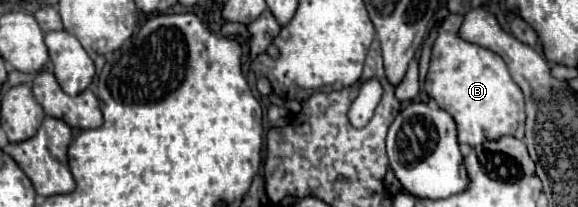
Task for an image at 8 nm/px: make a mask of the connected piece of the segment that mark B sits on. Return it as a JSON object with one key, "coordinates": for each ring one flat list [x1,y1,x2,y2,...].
{"coordinates":[[445,20,441,24,439,36,433,44,425,92,439,104,439,108,455,118,461,144,479,146,485,140,499,140,499,136,515,136,521,140,525,132,525,104,521,88,513,82,501,56,461,40,457,30,457,22]]}

